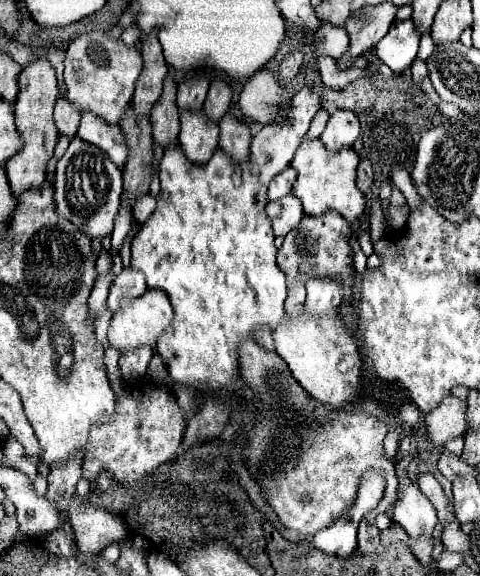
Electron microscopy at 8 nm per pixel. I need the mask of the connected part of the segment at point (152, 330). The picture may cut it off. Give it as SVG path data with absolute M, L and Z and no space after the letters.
M148 289L144 295L124 301L124 305L112 315L108 341L114 349L128 349L128 351L142 345L154 345L158 337L170 327L172 317L174 317L174 311L168 301L168 295L162 289Z

